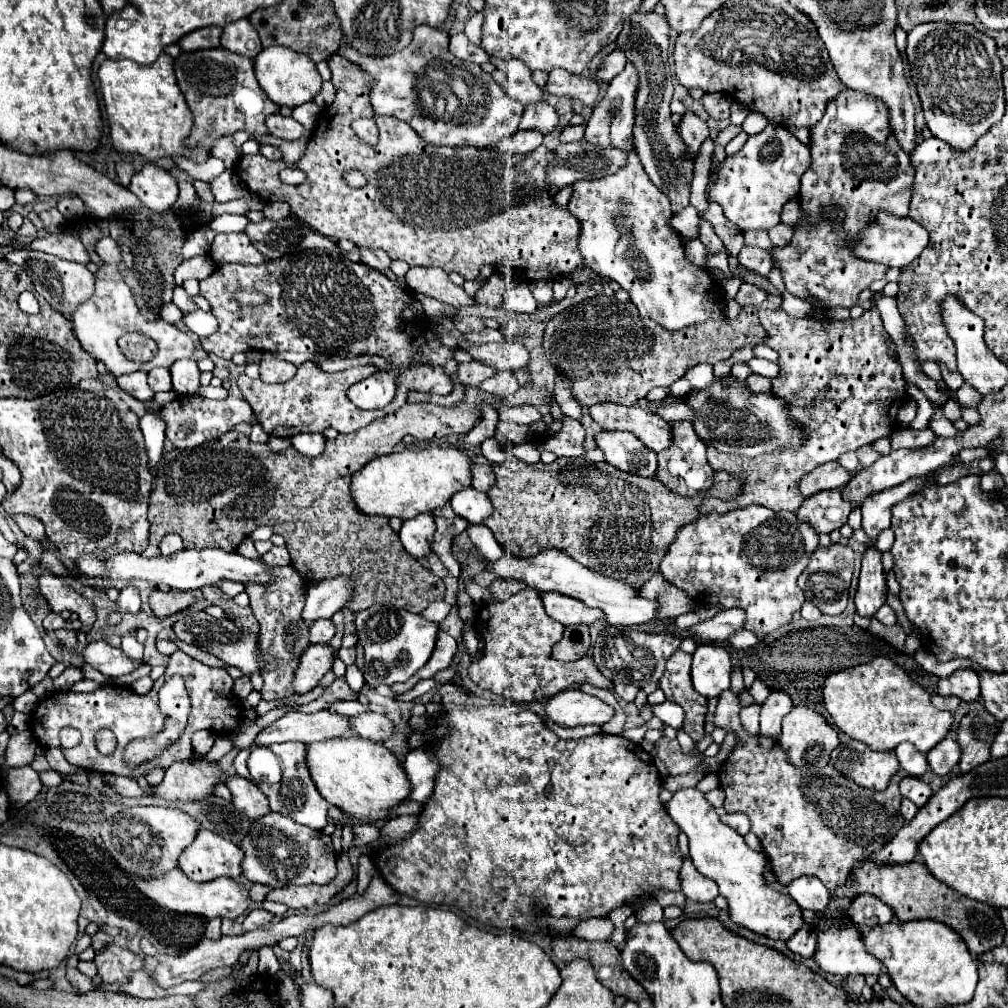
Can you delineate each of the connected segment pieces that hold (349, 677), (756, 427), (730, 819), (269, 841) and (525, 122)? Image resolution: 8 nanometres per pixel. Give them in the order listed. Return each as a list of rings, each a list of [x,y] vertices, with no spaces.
[[[356,665],[348,667],[348,669],[346,669],[346,681],[348,681],[348,685],[358,693],[360,687],[362,687],[362,671],[360,671]]]
[[[714,379],[710,389],[692,389],[684,403],[694,409],[694,433],[722,453],[758,457],[774,449],[798,449],[800,445],[798,437],[794,437],[794,425],[788,423],[786,405],[772,393],[750,391],[744,381],[724,385],[722,379]]]
[[[726,813],[726,815],[720,817],[720,821],[726,823],[726,825],[730,825],[732,829],[736,829],[740,835],[746,835],[746,833],[750,831],[750,821],[748,821],[748,817],[742,815],[742,813],[732,813],[732,815]]]
[[[268,813],[252,823],[250,833],[242,841],[244,861],[242,875],[252,883],[286,887],[286,885],[326,885],[336,877],[336,851],[332,843],[326,843],[322,831],[310,829],[292,821],[282,813]]]
[[[546,99],[524,107],[524,117],[520,121],[520,129],[540,129],[546,135],[556,125],[558,125],[558,115]]]

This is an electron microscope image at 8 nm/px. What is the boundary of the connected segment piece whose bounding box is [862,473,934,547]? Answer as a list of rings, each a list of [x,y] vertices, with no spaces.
[[[934,473],[930,477],[920,477],[918,481],[906,481],[906,485],[898,485],[898,489],[890,489],[890,493],[878,493],[878,497],[870,497],[870,501],[862,505],[862,529],[870,539],[866,547],[874,547],[880,531],[890,527],[892,505],[896,505],[898,501],[904,501],[912,493],[920,491],[924,485],[930,485],[928,481],[932,477]]]

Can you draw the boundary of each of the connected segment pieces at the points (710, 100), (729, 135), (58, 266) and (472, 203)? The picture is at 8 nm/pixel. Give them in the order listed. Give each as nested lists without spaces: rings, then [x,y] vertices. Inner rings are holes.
[[[706,93],[702,97],[702,103],[712,119],[728,119],[730,115],[730,97],[724,93]]]
[[[729,125],[714,140],[714,146],[715,147],[718,147],[718,146],[725,147],[741,131],[742,131],[742,128],[740,126]]]
[[[26,249],[8,251],[2,257],[6,261],[20,265],[22,269],[26,269],[26,273],[30,275],[30,279],[34,283],[34,289],[48,301],[48,305],[54,311],[62,313],[64,317],[70,317],[76,311],[76,307],[80,307],[84,301],[88,301],[94,293],[94,275],[86,269],[86,265],[70,263],[70,261],[60,259],[60,257],[42,253],[42,251],[26,251]]]
[[[334,55],[328,59],[332,69],[332,83],[336,87],[336,99],[330,107],[322,109],[314,135],[306,145],[300,161],[288,165],[284,161],[270,161],[262,153],[242,155],[236,163],[236,175],[240,181],[266,203],[286,201],[292,207],[292,215],[310,225],[320,235],[334,241],[350,239],[356,247],[382,249],[390,259],[406,261],[410,267],[440,267],[446,273],[460,273],[466,281],[478,277],[484,265],[490,265],[496,273],[508,275],[514,281],[538,281],[560,279],[570,269],[584,265],[578,253],[578,221],[568,209],[558,209],[548,193],[546,185],[546,161],[550,151],[540,145],[526,155],[506,155],[496,149],[478,147],[440,147],[426,143],[410,125],[396,117],[376,115],[370,105],[372,77],[360,69],[360,65]],[[358,117],[372,117],[378,125],[378,143],[368,145],[360,141],[352,131],[352,121]],[[286,167],[296,167],[306,173],[306,181],[300,185],[284,185],[278,173]],[[356,169],[366,177],[364,187],[350,187],[344,179],[346,171]]]

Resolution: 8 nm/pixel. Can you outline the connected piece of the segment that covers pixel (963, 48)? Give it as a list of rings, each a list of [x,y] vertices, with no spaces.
[[[922,23],[908,33],[906,59],[928,129],[964,153],[994,125],[994,79],[1002,79],[996,41],[966,23]]]

